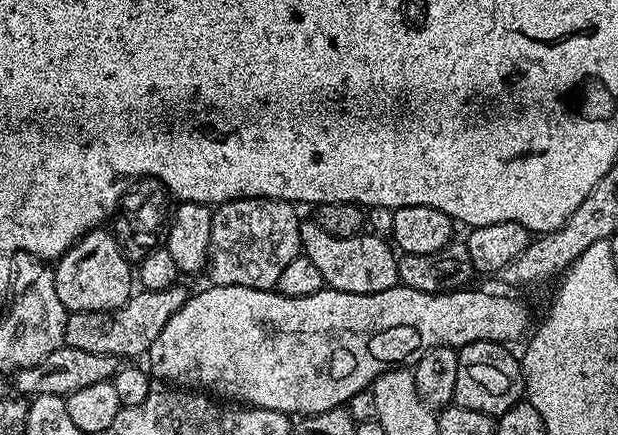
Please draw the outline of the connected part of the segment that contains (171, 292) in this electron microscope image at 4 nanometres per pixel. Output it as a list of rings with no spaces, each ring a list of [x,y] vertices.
[[[175,284],[164,290],[139,289],[131,293],[125,306],[114,311],[73,311],[66,319],[65,345],[80,348],[80,352],[111,354],[119,360],[138,360],[141,354],[142,357],[149,355],[152,344],[156,344],[156,336],[160,336],[160,332],[164,332],[164,324],[168,324],[168,320],[172,320],[172,316],[180,312],[187,297],[188,290],[185,290],[182,284]]]

